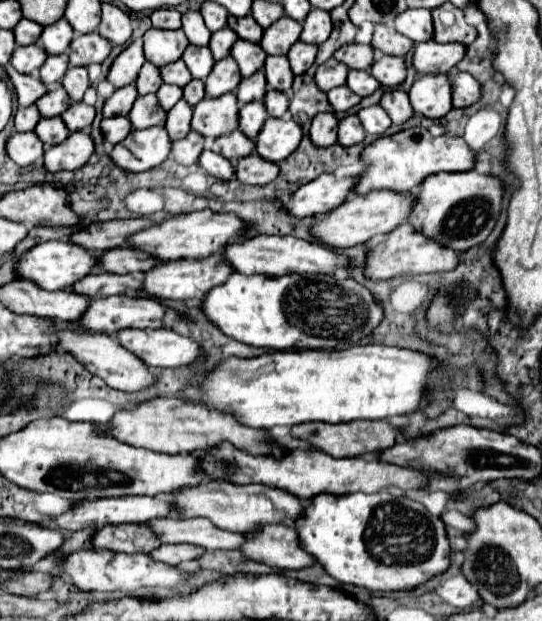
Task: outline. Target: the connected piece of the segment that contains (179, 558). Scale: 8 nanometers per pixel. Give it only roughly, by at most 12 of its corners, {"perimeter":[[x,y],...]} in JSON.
{"perimeter":[[188,543],[160,545],[152,559],[180,565],[202,557],[206,549]]}

